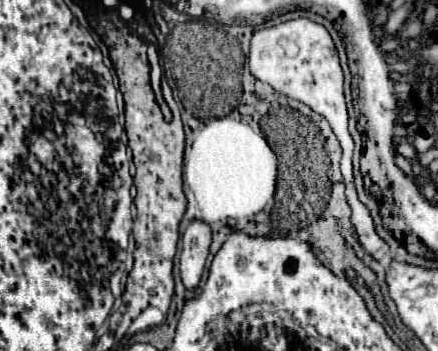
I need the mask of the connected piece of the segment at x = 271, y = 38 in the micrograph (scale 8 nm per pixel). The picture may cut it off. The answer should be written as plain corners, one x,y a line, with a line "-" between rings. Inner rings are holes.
296,18
296,20
288,20
284,24
272,26
272,28
262,28
258,32
254,32
254,36
250,40
248,68
254,78
270,84
278,94
284,94
288,98
294,98
294,100
310,106
316,114
320,114
322,118
328,120
332,132
336,134
340,146
342,146
340,172
342,172
344,186
346,186
346,200
352,210
354,234
358,236
358,242
364,248
364,254
382,262
382,258
388,254
388,246
374,232
372,218
370,218
366,206
358,200
358,196
354,192
354,184
352,184
354,142
348,132
348,112
346,112
346,102
344,102
344,92
342,92
344,76
342,76
338,52
334,48
334,42
332,42
328,30
308,18

